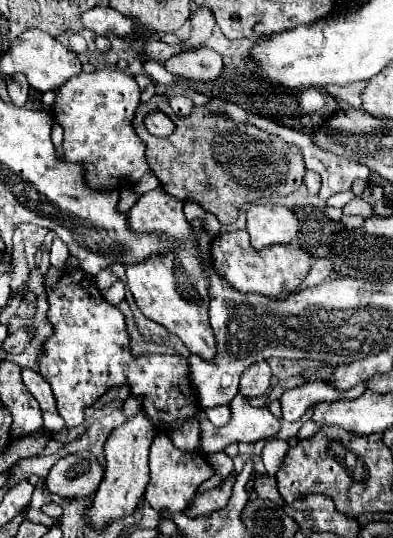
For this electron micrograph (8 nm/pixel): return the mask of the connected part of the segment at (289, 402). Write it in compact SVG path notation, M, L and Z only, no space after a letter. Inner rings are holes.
M310 381L300 387L288 389L280 397L282 417L289 421L298 421L308 407L320 401L336 401L336 399L352 399L364 393L366 385L360 383L348 391L334 391L326 381Z

